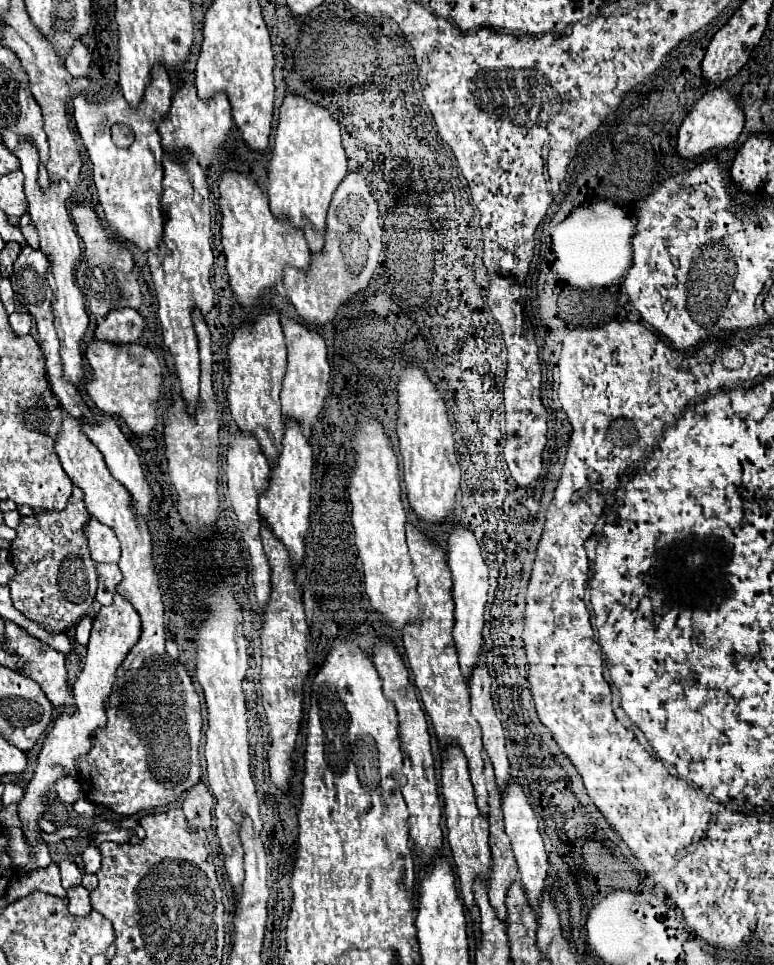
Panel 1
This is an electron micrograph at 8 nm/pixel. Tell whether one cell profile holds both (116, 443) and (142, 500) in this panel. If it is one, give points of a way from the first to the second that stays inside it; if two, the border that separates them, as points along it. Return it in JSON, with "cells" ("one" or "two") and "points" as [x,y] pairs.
{"cells":"one","points":[[129,479]]}

